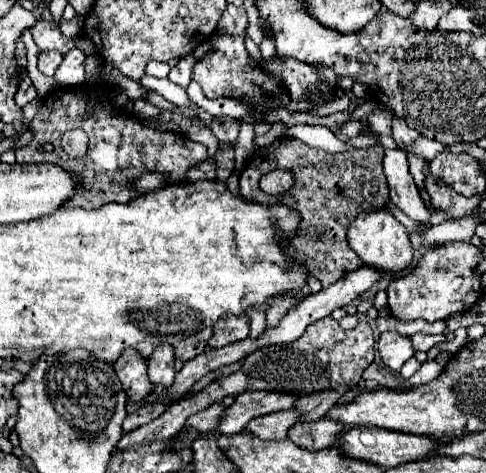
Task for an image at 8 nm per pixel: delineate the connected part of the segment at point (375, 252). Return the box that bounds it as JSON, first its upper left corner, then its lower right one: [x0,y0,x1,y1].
[348,210,412,274]

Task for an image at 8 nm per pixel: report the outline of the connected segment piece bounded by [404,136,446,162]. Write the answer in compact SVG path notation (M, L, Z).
M418 138L416 142L412 142L408 148L404 148L406 154L416 154L416 156L422 156L426 158L428 162L432 162L436 158L436 154L440 152L446 152L446 146L436 142L436 140L430 140L430 138Z

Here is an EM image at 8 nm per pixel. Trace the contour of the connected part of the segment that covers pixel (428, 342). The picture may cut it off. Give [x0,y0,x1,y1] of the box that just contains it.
[410,334,446,352]

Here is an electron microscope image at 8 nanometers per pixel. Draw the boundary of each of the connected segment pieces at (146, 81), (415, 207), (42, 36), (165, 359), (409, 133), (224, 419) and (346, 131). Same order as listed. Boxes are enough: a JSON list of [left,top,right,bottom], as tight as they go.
[[140,76,192,108],[384,150,430,226],[32,22,68,54],[148,346,174,388],[392,118,420,146],[216,392,296,436],[338,120,366,138]]

